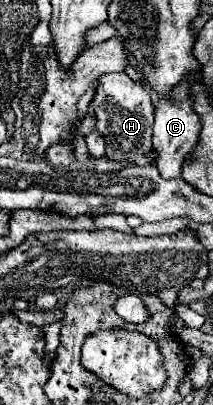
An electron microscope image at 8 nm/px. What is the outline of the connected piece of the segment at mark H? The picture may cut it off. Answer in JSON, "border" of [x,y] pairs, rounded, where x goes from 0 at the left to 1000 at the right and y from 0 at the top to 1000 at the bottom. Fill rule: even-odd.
{"border":[[[582,175],[498,180],[465,195],[441,249],[423,254],[451,284],[451,319],[498,343],[498,383],[516,393],[638,393],[714,363],[714,304],[723,259],[704,230]]]}

